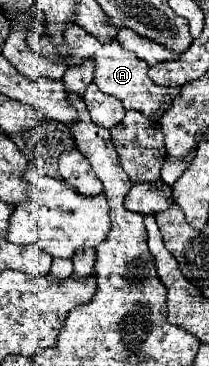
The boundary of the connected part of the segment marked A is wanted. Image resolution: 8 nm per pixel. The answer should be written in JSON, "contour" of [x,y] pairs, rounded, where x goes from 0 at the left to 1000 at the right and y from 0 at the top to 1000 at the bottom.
{"contour":[[[153,71],[144,77],[144,115],[153,115],[153,131],[172,142],[201,142],[211,153],[230,153],[239,164],[278,164],[278,169],[306,169],[325,180],[354,180],[354,175],[383,175],[402,158],[450,158],[450,175],[459,175],[459,191],[450,191],[450,208],[459,208],[459,235],[498,251],[498,257],[526,257],[526,262],[555,262],[584,290],[603,301],[660,301],[679,306],[689,317],[727,322],[737,311],[756,311],[756,301],[794,301],[823,290],[833,268],[861,257],[861,240],[775,240],[775,235],[746,235],[718,213],[708,213],[708,175],[660,164],[632,142],[593,137],[565,115],[526,115],[526,120],[488,120],[469,115],[450,98],[431,98],[421,87],[402,87],[383,71],[335,71],[316,82],[316,120],[335,120],[344,131],[344,153],[325,164],[297,164],[287,153],[268,153],[258,142],[258,120],[239,120],[239,104],[211,93],[201,71]]]}

